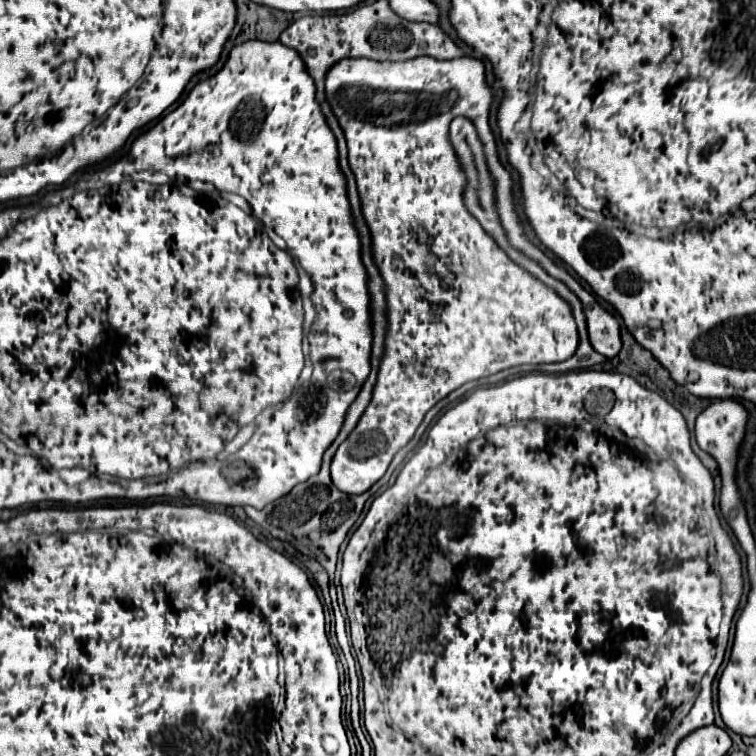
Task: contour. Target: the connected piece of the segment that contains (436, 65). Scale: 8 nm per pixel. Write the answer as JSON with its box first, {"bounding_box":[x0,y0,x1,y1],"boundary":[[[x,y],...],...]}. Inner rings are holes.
{"bounding_box":[325,57,621,495],"boundary":[[[347,57],[333,63],[325,75],[325,97],[347,139],[349,167],[357,181],[363,219],[371,233],[373,261],[383,277],[387,299],[385,353],[381,357],[371,401],[363,411],[357,427],[339,445],[331,461],[331,481],[347,495],[359,495],[377,483],[385,475],[395,453],[411,441],[425,413],[463,383],[489,377],[523,363],[559,363],[573,357],[579,347],[579,333],[571,305],[551,287],[511,263],[511,259],[491,241],[479,221],[467,211],[463,201],[467,175],[461,169],[459,157],[455,155],[449,139],[449,123],[453,117],[471,117],[479,131],[486,162],[497,181],[497,209],[501,209],[501,221],[505,221],[505,231],[509,233],[511,245],[539,261],[553,277],[561,279],[577,293],[585,305],[583,309],[587,315],[591,345],[601,355],[615,357],[621,351],[621,329],[617,317],[601,307],[591,291],[587,291],[565,267],[555,265],[553,259],[547,257],[545,251],[533,245],[525,235],[523,221],[517,213],[513,197],[513,177],[499,161],[497,141],[489,127],[489,109],[495,93],[495,87],[487,83],[485,63],[475,57],[459,57],[449,61],[439,61],[433,57],[415,57],[409,61],[371,61],[365,57]],[[407,263],[413,263],[415,269],[409,269]],[[415,273],[435,273],[449,286],[461,279],[459,299],[451,305],[435,309],[431,295],[421,289]]]}

